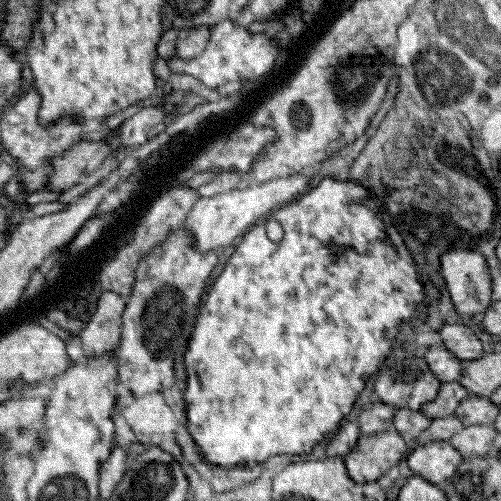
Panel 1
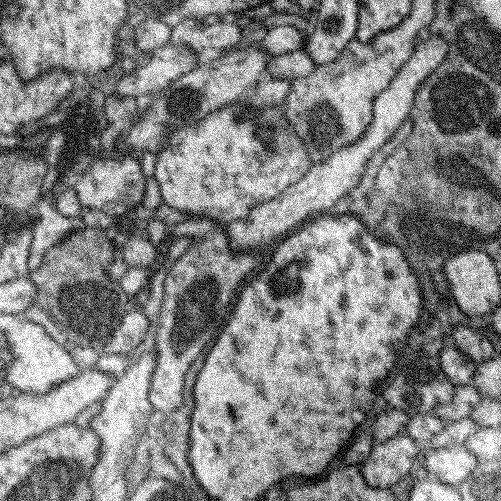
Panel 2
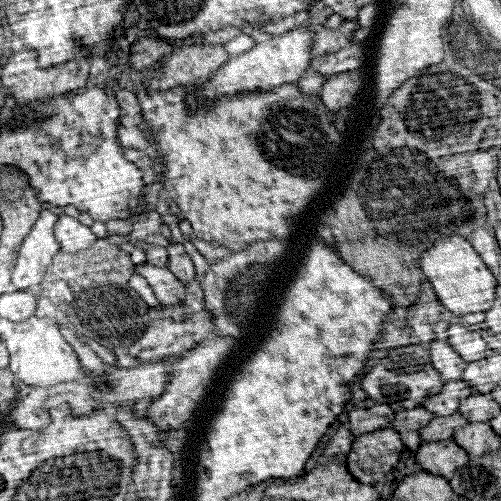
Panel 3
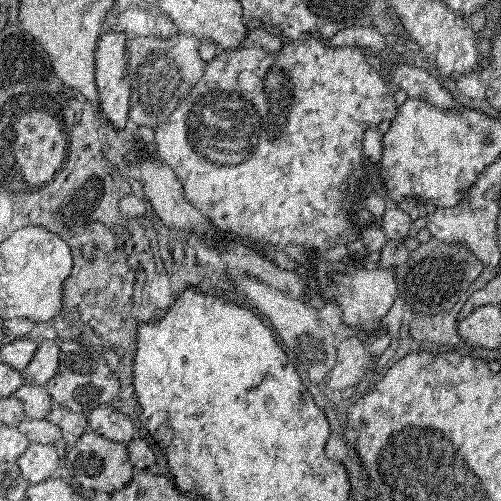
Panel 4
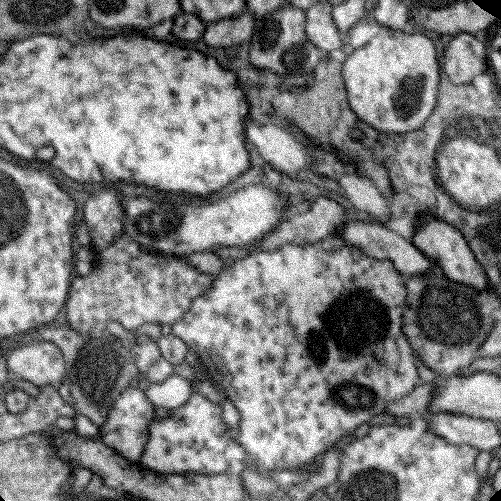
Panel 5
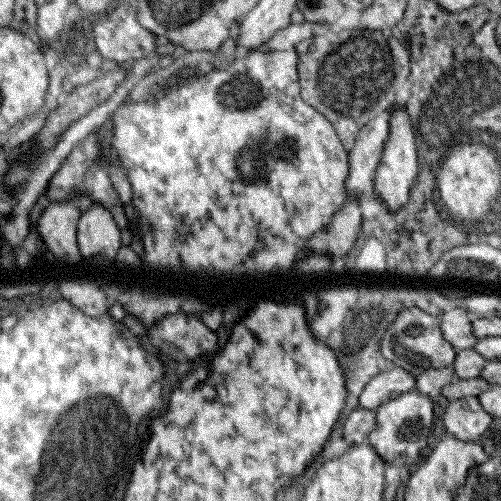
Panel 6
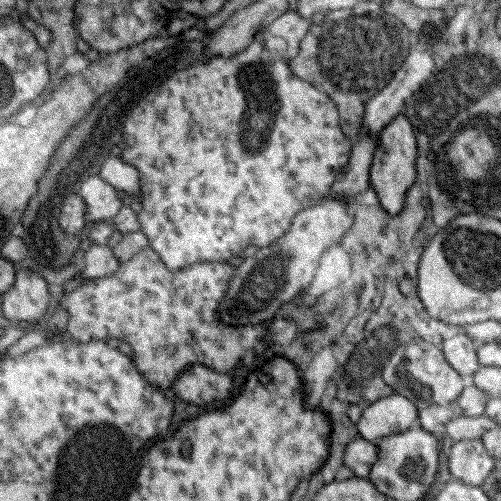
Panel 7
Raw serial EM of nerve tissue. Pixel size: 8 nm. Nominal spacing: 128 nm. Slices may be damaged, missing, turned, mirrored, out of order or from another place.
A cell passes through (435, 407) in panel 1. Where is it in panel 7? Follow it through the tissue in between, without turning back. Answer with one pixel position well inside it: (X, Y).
(473, 402)

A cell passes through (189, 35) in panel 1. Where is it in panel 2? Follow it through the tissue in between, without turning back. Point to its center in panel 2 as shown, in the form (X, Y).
(150, 36)

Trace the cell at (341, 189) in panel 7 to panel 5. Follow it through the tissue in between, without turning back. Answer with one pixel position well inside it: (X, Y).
(325, 216)

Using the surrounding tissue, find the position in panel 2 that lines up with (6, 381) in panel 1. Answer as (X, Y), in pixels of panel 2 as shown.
(34, 413)

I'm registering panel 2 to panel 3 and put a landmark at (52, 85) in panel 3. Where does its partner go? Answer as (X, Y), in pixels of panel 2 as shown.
(41, 81)

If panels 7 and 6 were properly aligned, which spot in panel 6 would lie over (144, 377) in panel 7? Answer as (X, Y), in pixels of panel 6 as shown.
(142, 337)

